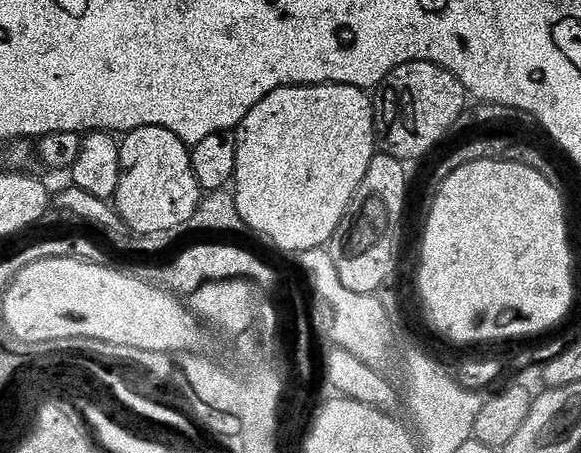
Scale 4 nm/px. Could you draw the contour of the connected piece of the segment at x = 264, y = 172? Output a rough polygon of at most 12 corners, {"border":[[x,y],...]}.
{"border":[[283,86],[234,135],[248,231],[326,247],[377,153],[356,86]]}

